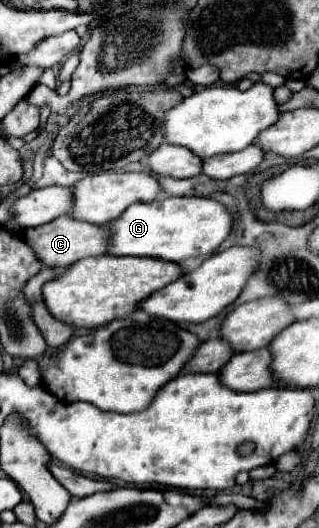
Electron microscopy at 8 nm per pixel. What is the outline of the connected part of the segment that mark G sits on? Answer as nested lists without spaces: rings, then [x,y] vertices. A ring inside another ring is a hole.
[[[160,197],[152,203],[136,203],[128,207],[116,221],[108,223],[112,239],[110,255],[158,257],[180,263],[188,257],[212,255],[232,231],[234,217],[226,205],[210,197]]]

